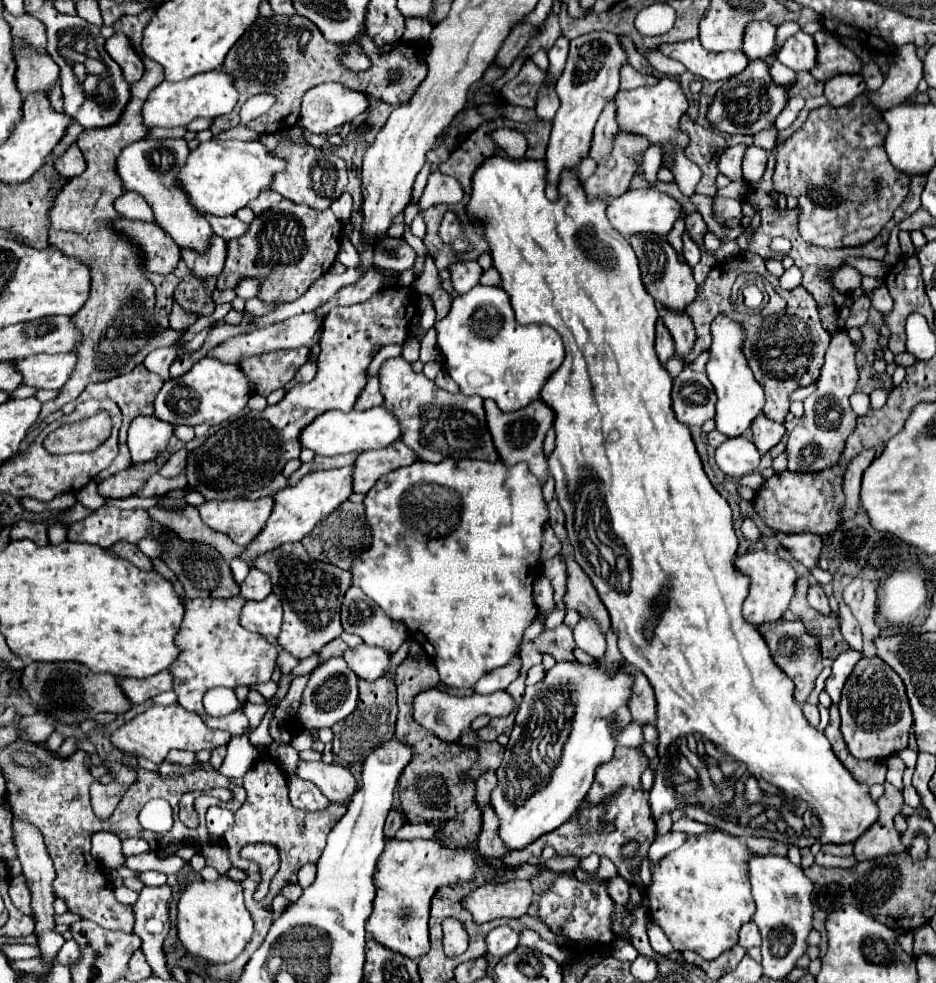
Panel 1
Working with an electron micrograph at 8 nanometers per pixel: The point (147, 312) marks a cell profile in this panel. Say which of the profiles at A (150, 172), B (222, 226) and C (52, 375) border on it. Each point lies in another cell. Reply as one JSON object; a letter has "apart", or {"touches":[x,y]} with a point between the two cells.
{"A":{"touches":[115,162]},"B":"apart","C":{"touches":[71,372]}}

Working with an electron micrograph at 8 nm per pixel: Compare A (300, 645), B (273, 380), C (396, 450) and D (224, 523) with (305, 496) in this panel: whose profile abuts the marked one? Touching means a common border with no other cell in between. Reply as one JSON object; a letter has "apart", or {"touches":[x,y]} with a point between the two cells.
{"A":{"touches":[274,549]},"B":"apart","C":{"touches":[352,478]},"D":{"touches":[264,525]}}

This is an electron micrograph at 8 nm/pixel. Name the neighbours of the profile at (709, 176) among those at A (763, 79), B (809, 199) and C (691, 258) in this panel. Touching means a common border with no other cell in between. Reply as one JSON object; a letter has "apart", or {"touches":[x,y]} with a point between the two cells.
{"A":{"touches":[712,129]},"B":"apart","C":"apart"}

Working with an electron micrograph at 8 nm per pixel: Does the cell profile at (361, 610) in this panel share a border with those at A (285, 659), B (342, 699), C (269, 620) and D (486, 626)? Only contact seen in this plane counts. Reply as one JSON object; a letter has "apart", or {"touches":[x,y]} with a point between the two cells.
{"A":"apart","B":"apart","C":"apart","D":{"touches":[382,609]}}

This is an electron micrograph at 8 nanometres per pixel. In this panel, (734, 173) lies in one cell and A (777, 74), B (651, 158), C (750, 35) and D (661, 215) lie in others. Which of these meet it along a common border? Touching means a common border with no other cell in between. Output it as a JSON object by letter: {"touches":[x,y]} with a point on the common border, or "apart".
{"A":"apart","B":"apart","C":"apart","D":"apart"}

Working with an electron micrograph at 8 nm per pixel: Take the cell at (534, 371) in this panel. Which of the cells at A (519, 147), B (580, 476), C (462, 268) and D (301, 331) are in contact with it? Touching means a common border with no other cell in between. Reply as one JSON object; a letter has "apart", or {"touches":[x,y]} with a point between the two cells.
{"A":"apart","B":{"touches":[537,323]},"C":{"touches":[466,291]},"D":"apart"}

